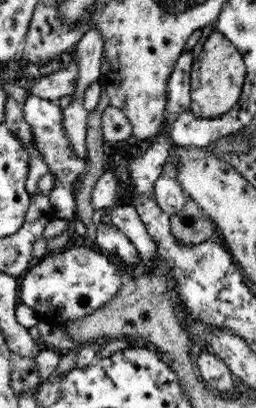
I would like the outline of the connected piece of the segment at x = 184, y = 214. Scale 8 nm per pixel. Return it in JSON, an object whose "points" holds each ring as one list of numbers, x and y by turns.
{"points":[[187,197,186,205,178,214,169,216,169,223,172,235,182,245,198,245,208,241,217,228,208,213,204,213,190,197]]}

